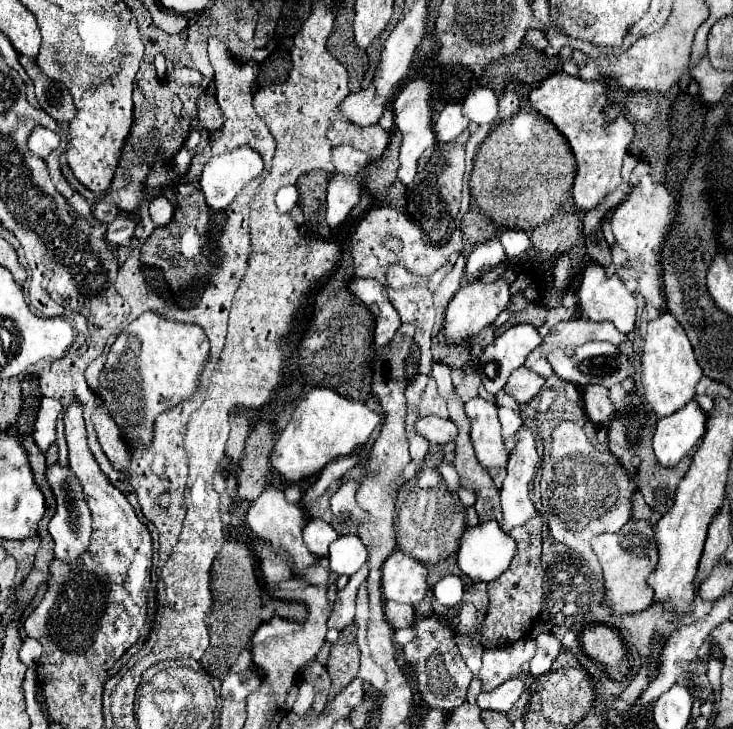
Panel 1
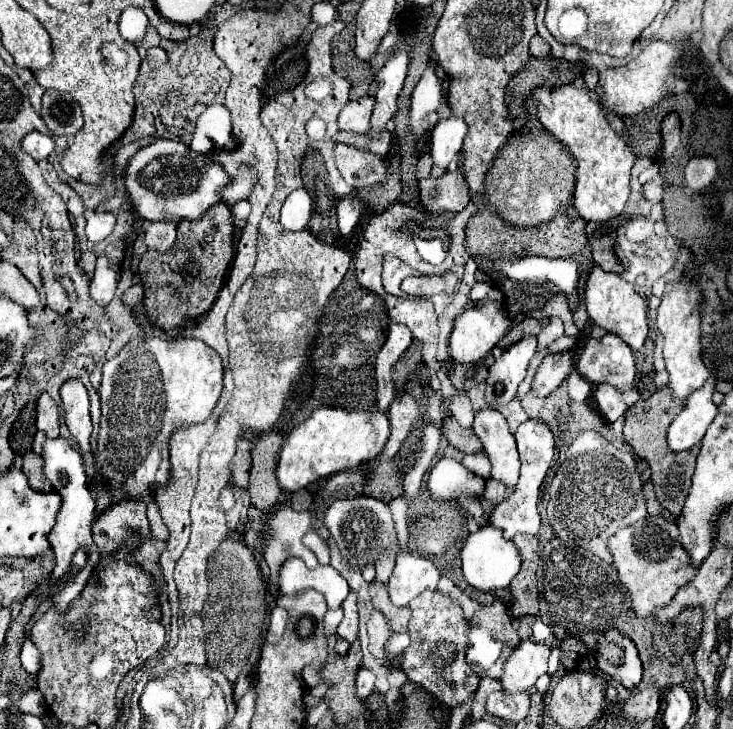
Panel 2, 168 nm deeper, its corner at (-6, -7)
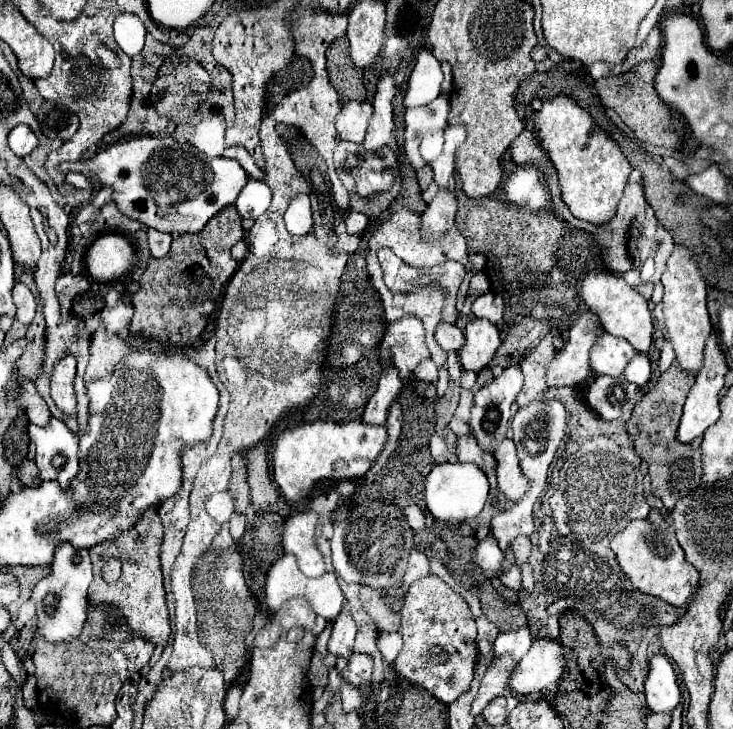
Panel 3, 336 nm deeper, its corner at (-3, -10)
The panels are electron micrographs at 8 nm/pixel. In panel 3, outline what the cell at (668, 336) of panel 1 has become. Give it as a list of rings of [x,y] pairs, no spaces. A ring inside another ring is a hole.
[[[676,245],[674,253],[666,261],[666,269],[662,273],[662,285],[664,285],[664,319],[670,335],[670,343],[674,347],[676,363],[682,371],[696,375],[702,369],[704,359],[704,345],[710,337],[712,325],[706,309],[706,281],[696,265],[696,257],[686,249]]]

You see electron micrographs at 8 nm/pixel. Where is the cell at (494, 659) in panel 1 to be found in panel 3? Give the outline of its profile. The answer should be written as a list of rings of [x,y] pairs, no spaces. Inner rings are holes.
[[[534,641],[530,651],[518,661],[508,687],[518,695],[554,689],[564,673],[562,647],[556,641]]]

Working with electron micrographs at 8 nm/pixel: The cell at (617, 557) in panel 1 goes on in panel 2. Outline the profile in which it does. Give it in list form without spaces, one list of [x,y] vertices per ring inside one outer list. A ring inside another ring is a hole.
[[[647,516],[629,528],[621,528],[607,544],[613,554],[613,564],[619,570],[619,580],[633,596],[633,610],[641,618],[651,616],[655,608],[667,606],[677,590],[697,574],[697,568],[685,556],[685,548],[681,548],[677,524],[663,516]]]

